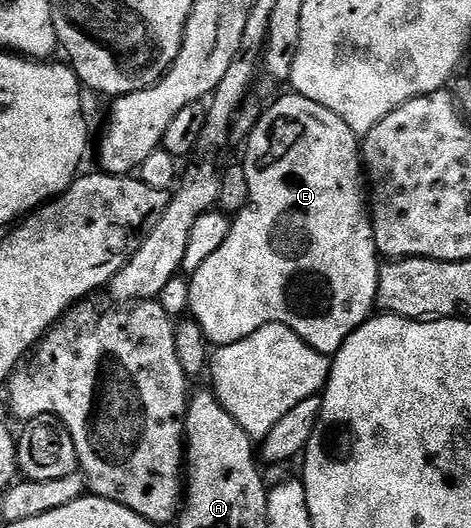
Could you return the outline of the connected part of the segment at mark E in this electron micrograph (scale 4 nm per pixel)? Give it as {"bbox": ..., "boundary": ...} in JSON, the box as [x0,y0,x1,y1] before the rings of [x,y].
{"bbox":[189,94,381,358],"boundary":[[[298,94],[283,96],[268,112],[264,111],[255,123],[250,136],[246,137],[247,153],[241,157],[245,175],[249,178],[249,202],[231,220],[229,238],[221,242],[221,246],[205,262],[201,262],[199,269],[190,273],[189,281],[189,312],[195,323],[201,326],[203,337],[208,345],[224,348],[233,342],[241,342],[241,338],[249,338],[261,326],[270,324],[284,324],[289,326],[306,342],[309,348],[317,350],[321,355],[331,358],[338,352],[339,347],[354,334],[372,315],[376,307],[375,299],[379,289],[379,269],[381,257],[375,249],[375,235],[371,225],[369,211],[369,196],[365,191],[365,169],[361,163],[361,140],[353,130],[333,110],[325,110],[317,102]]]}

